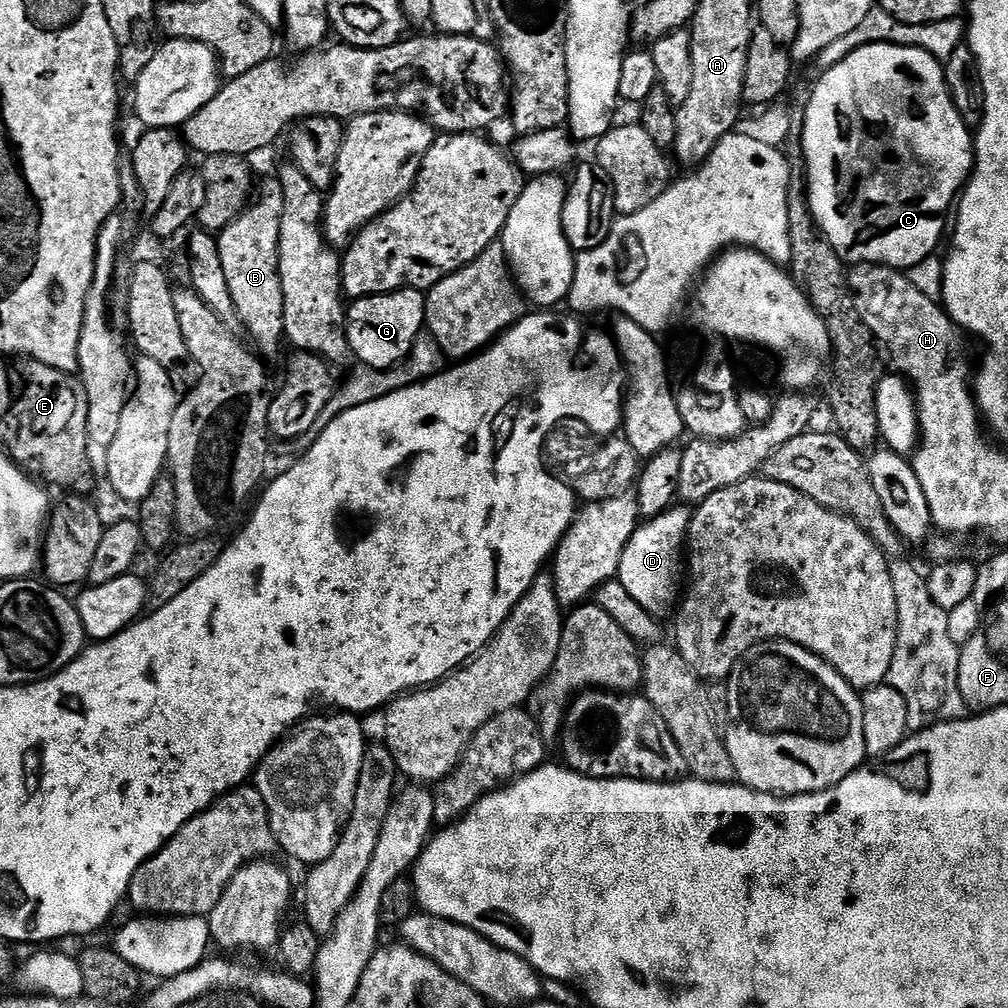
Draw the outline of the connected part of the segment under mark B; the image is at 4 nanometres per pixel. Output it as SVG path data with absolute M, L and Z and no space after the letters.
M275 179L268 180L260 197L237 214L218 234L218 254L222 258L222 274L226 274L226 286L230 286L230 298L234 298L236 316L241 319L252 335L251 343L265 361L271 362L280 356L280 347L285 347L284 307L282 306L282 278L278 274L278 250L280 249L280 227L284 195Z

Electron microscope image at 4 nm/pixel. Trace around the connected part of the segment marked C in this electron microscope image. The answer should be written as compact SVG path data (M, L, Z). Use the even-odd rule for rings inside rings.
M867 44L858 50L854 50L854 54L850 54L846 58L842 58L842 62L838 62L834 67L827 69L823 73L824 77L816 84L816 89L811 89L808 106L804 112L804 135L802 143L804 145L804 162L806 165L806 187L808 189L808 205L816 219L816 225L820 227L820 233L827 238L830 246L834 246L834 250L839 254L841 260L845 265L855 266L857 264L883 264L886 268L894 268L897 270L909 270L914 266L918 266L923 259L933 255L937 251L936 247L939 246L940 240L945 239L944 235L944 220L945 213L952 202L957 199L958 193L963 189L974 163L974 136L970 131L964 119L958 114L958 110L952 101L952 95L948 92L948 83L944 80L944 65L930 55L926 50L921 48L914 48L906 44Z

